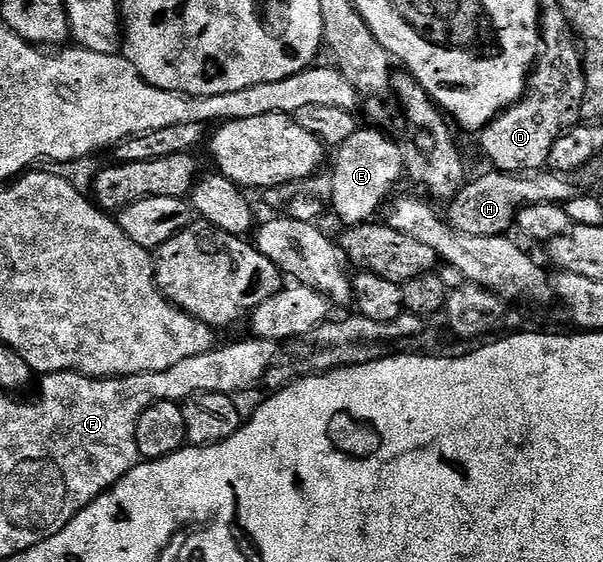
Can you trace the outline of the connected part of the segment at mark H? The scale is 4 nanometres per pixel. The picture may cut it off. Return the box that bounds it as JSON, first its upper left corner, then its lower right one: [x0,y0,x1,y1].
[444,169,580,237]

